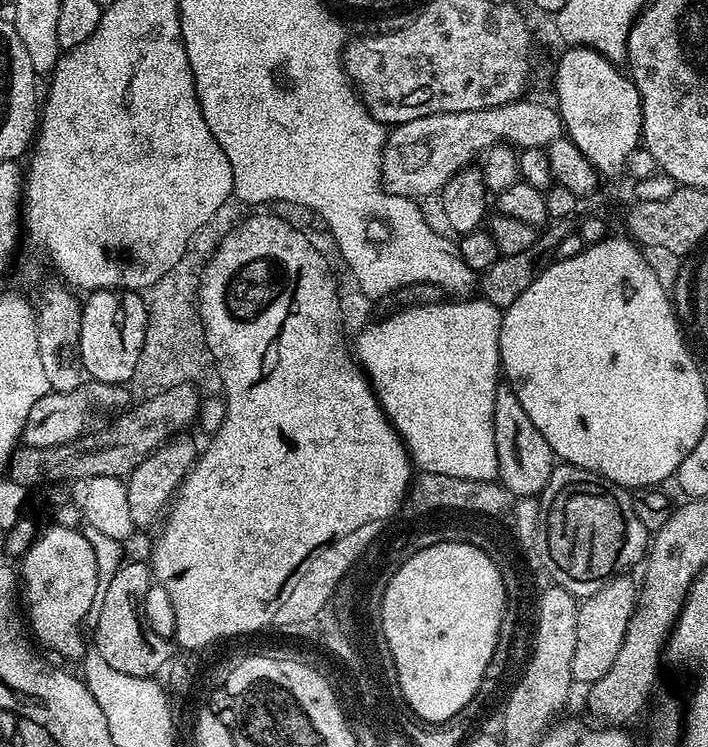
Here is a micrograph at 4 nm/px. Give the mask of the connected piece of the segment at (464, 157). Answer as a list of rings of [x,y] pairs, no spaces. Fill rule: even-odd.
[[[528,98],[486,110],[414,118],[414,122],[397,124],[389,131],[380,156],[380,182],[390,194],[409,196],[414,201],[419,201],[420,196],[435,197],[456,172],[469,167],[475,156],[483,157],[496,145],[546,148],[563,134],[559,111],[553,105],[530,102]]]

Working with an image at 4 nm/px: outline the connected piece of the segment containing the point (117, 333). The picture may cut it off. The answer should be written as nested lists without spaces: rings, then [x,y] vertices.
[[[98,288],[87,293],[82,304],[82,366],[85,373],[98,384],[125,384],[134,374],[146,338],[148,305],[145,297],[136,290]]]

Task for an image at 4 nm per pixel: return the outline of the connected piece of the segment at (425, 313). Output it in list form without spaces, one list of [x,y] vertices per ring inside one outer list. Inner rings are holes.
[[[475,298],[464,300],[461,304],[413,303],[411,306],[401,307],[393,316],[385,320],[372,322],[364,329],[364,336],[360,336],[360,360],[358,361],[363,373],[372,386],[372,391],[380,400],[388,421],[395,426],[396,433],[410,445],[410,456],[413,461],[419,461],[424,468],[429,468],[430,474],[446,474],[450,478],[470,478],[471,480],[495,481],[499,474],[498,454],[495,453],[494,440],[494,400],[497,381],[501,379],[500,366],[500,317],[501,309],[495,308],[489,300]]]

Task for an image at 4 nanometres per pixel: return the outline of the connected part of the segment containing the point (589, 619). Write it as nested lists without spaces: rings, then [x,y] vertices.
[[[628,574],[613,576],[604,583],[602,590],[579,601],[576,610],[578,642],[574,642],[574,662],[570,662],[572,679],[577,685],[587,686],[598,682],[598,678],[602,678],[602,674],[606,674],[610,666],[614,666],[614,657],[618,655],[618,650],[626,638],[628,623],[638,599],[637,581],[632,581],[630,577]]]

